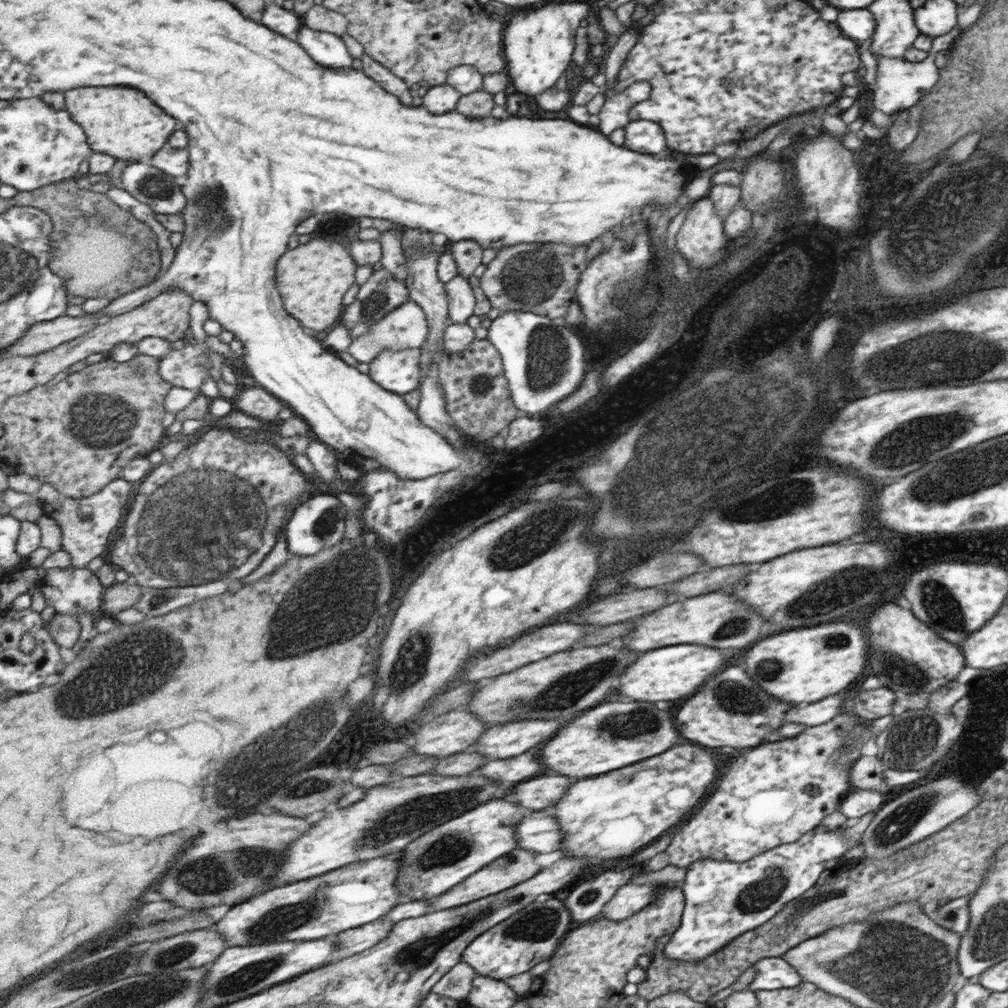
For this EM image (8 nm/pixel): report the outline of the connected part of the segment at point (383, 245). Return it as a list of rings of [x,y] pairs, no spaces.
[[[389,228],[385,232],[381,232],[378,242],[380,245],[381,267],[395,276],[399,282],[405,280],[405,263],[404,257],[401,251],[401,233],[400,230],[395,228]]]

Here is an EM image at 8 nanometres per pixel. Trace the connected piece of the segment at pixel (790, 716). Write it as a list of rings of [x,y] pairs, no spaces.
[[[833,694],[831,698],[822,698],[821,701],[809,703],[803,708],[797,706],[793,710],[787,710],[783,722],[801,723],[807,727],[823,724],[840,714],[843,701],[842,694]]]

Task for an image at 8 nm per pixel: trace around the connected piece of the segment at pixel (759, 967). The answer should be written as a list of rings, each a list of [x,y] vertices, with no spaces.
[[[780,957],[763,958],[754,965],[754,970],[756,974],[747,986],[753,993],[792,988],[802,982],[798,972]]]

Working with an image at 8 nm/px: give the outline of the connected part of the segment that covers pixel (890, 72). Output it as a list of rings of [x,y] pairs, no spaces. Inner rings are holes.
[[[951,30],[951,34],[944,34],[931,39],[931,48],[927,56],[921,62],[907,62],[903,58],[885,58],[885,56],[875,56],[877,68],[875,72],[875,86],[872,89],[873,108],[881,110],[883,114],[899,112],[916,105],[919,98],[937,82],[939,74],[934,65],[934,56],[938,51],[950,48],[953,39],[959,34],[960,30]]]

